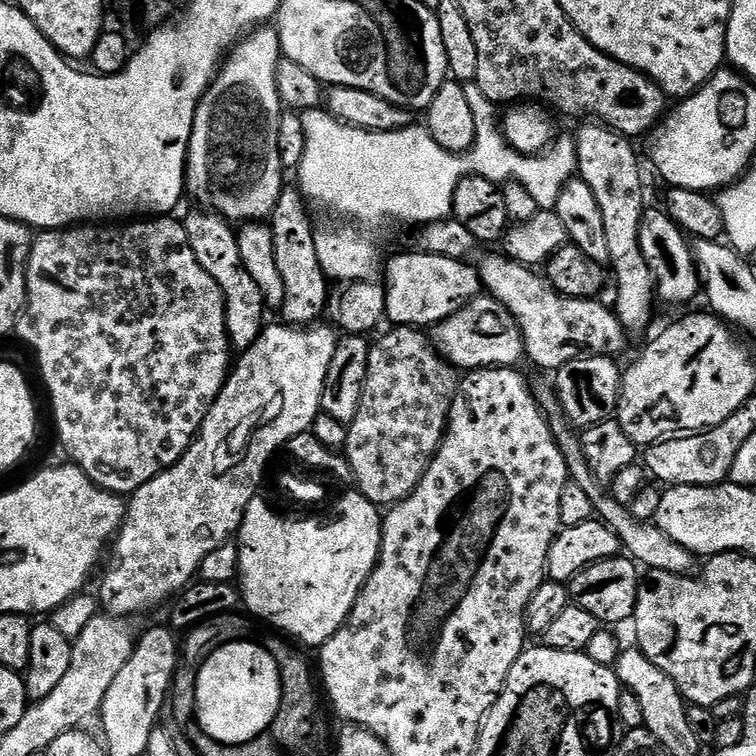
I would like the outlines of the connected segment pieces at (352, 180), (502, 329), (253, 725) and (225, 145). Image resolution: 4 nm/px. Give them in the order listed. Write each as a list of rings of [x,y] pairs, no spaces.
[[[468,82],[464,84],[466,90],[466,98],[470,102],[470,110],[474,110],[474,118],[476,119],[476,140],[471,148],[466,152],[447,152],[442,150],[442,146],[438,146],[438,142],[434,142],[434,138],[429,134],[427,127],[409,126],[407,128],[397,128],[394,132],[371,132],[365,128],[354,128],[350,124],[342,124],[337,122],[332,115],[323,107],[312,108],[308,112],[299,113],[298,120],[300,120],[300,128],[304,131],[304,153],[300,156],[300,181],[298,187],[305,197],[313,205],[321,204],[328,212],[333,212],[336,216],[341,216],[344,220],[349,220],[352,224],[340,224],[337,228],[328,228],[317,231],[316,233],[316,249],[318,250],[318,262],[322,262],[322,270],[329,281],[336,282],[336,280],[344,280],[343,282],[359,282],[361,280],[372,280],[379,277],[382,272],[382,260],[380,264],[380,236],[372,228],[380,228],[384,224],[384,216],[388,220],[397,220],[400,224],[416,224],[415,226],[423,226],[425,224],[433,224],[439,220],[447,220],[452,214],[452,199],[454,198],[454,190],[458,190],[458,182],[462,182],[464,176],[484,176],[488,180],[492,180],[495,184],[503,185],[504,180],[508,180],[513,176],[516,180],[521,180],[524,183],[526,191],[532,195],[532,200],[544,210],[552,210],[556,207],[556,194],[560,191],[560,187],[564,185],[567,180],[573,179],[577,175],[576,171],[576,141],[571,135],[561,138],[553,139],[552,143],[548,145],[547,150],[541,152],[539,156],[522,156],[511,148],[506,141],[504,141],[503,131],[498,127],[498,108],[492,101],[488,100],[482,94],[482,90],[475,84],[475,82]]]
[[[487,294],[476,296],[466,307],[435,325],[430,339],[436,351],[457,370],[497,366],[511,368],[525,359],[524,339],[518,322],[514,322],[514,314],[510,314],[502,302]]]
[[[246,638],[233,640],[231,643],[222,644],[220,648],[214,649],[204,660],[204,664],[201,666],[200,673],[197,676],[194,720],[196,724],[197,722],[200,723],[200,725],[198,725],[199,731],[205,732],[212,741],[220,746],[225,744],[248,743],[256,737],[263,737],[265,733],[271,729],[275,715],[278,714],[279,703],[282,702],[282,682],[279,681],[279,668],[280,664],[278,660],[275,660],[262,645],[251,644]]]
[[[275,27],[248,33],[228,53],[212,85],[196,108],[188,143],[186,188],[215,215],[229,222],[264,222],[271,217],[278,194],[286,187],[280,161],[278,62],[282,58]]]

